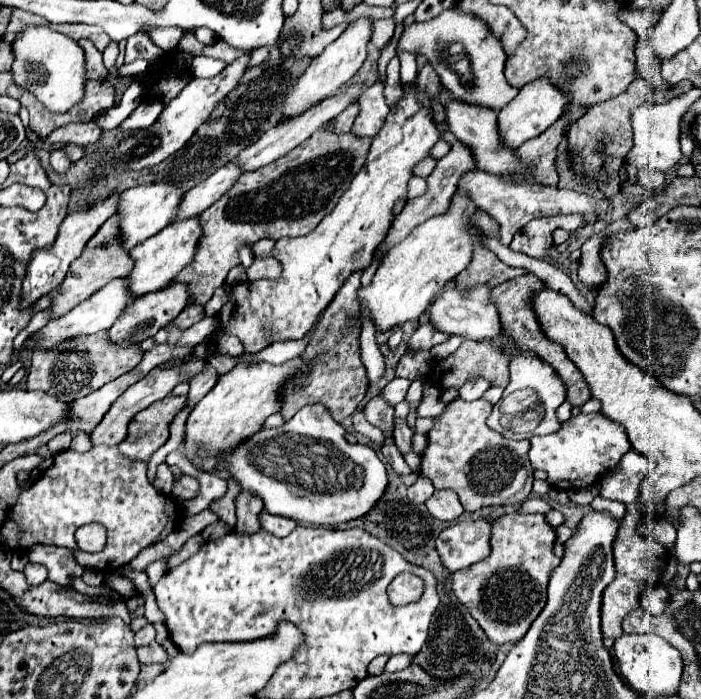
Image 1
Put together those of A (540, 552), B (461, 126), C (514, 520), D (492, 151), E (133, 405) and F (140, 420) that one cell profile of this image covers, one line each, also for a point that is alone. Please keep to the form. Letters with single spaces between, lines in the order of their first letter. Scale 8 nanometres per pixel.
A C
B D
E
F

